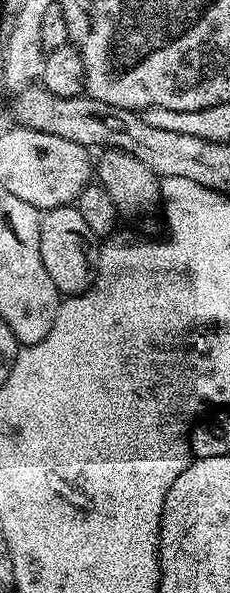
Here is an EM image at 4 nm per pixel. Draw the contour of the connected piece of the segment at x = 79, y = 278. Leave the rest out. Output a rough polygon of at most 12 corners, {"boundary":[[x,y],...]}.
{"boundary":[[73,204],[41,218],[40,259],[59,294],[94,283],[96,236]]}

